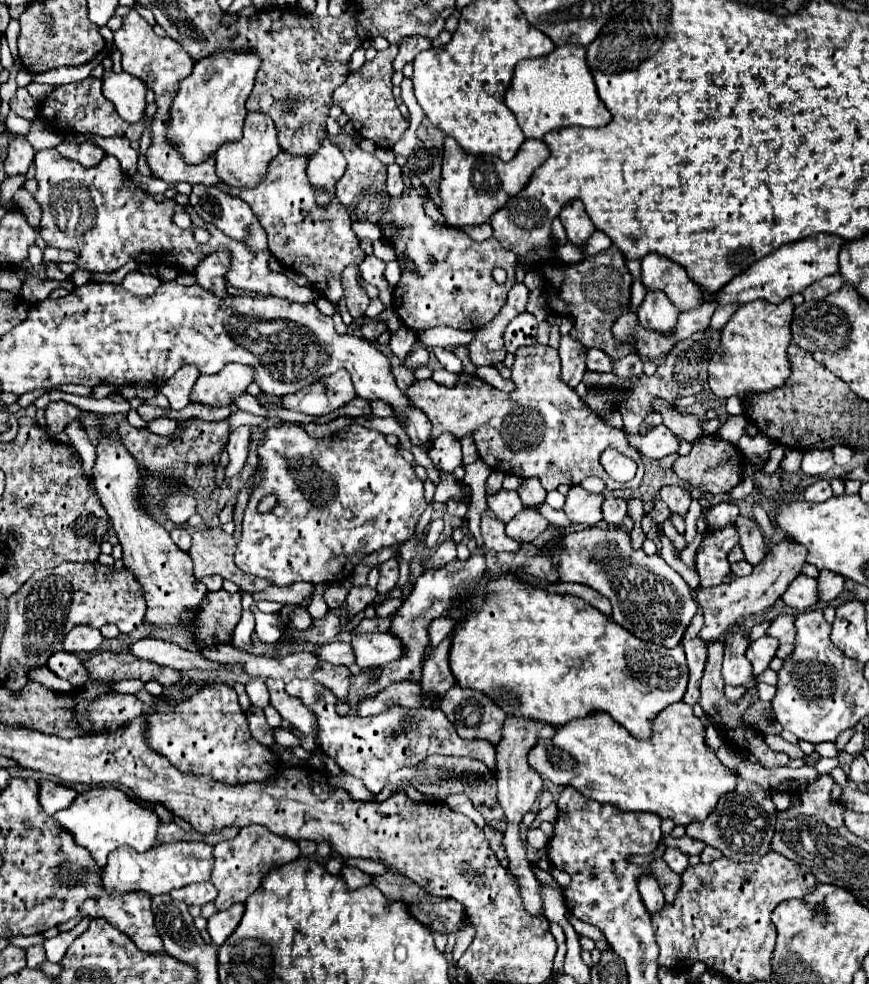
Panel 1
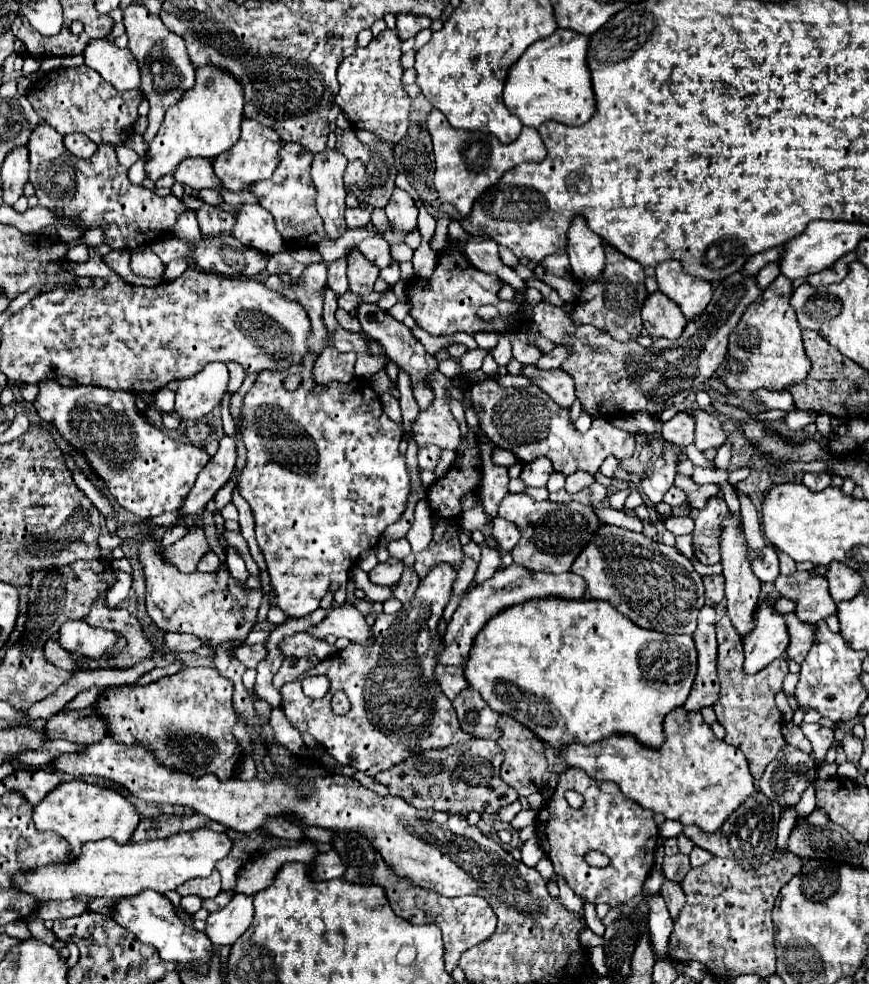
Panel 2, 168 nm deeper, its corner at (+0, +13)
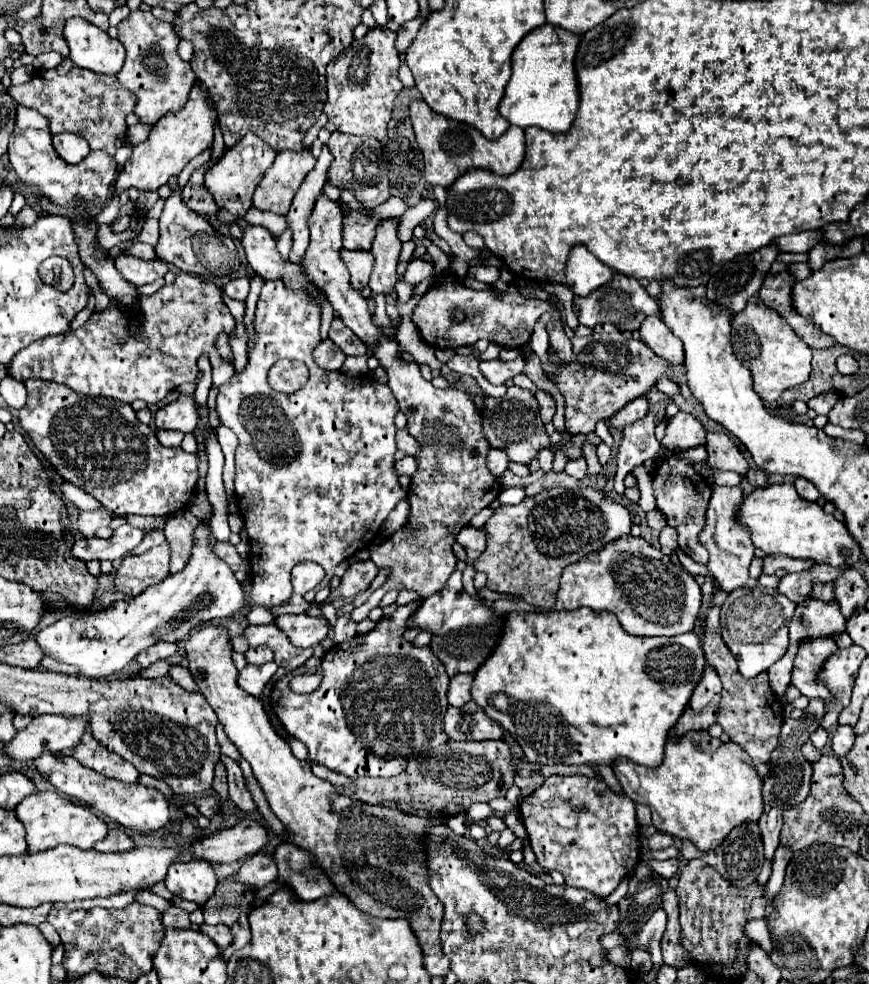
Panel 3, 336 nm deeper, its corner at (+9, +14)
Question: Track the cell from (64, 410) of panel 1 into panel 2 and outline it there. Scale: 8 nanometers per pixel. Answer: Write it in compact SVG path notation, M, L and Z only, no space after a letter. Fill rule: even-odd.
M41 381L35 409L41 421L51 423L59 435L85 457L91 471L113 493L113 499L139 517L153 517L165 511L177 511L191 491L199 471L209 463L203 447L191 441L177 441L147 423L129 391L107 391L93 387L63 387L57 381ZM79 425L81 429L73 429ZM85 429L85 431L83 431Z

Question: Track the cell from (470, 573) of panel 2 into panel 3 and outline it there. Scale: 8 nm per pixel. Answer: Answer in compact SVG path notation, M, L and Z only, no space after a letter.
M456 570L444 588L430 598L426 598L418 612L410 620L410 628L420 626L422 630L428 630L434 634L430 648L436 652L436 656L444 662L448 676L454 674L472 674L476 668L486 660L488 652L496 646L496 640L500 636L500 616L488 608L484 608L478 600L470 598L462 588L462 572Z

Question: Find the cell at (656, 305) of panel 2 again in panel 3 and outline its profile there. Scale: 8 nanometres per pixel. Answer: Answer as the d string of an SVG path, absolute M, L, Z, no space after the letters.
M656 314L646 316L638 334L640 334L642 342L648 344L648 348L652 348L652 352L666 358L668 362L680 364L684 360L684 348L680 344L680 338L672 336L670 328L664 324L664 320L660 316L656 316Z

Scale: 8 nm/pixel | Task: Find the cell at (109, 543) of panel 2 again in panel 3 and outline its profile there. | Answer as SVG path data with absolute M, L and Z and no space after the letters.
M120 526L114 530L112 538L80 538L72 546L72 554L84 562L88 560L118 560L124 558L128 552L132 552L144 538L146 530L132 528L132 526Z

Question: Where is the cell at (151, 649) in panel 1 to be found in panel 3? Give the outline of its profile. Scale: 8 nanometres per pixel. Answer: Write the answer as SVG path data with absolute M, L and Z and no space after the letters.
M256 646L256 648L248 648L244 652L244 658L248 664L266 664L270 660L274 660L272 656L272 650L270 648L264 648L264 646Z

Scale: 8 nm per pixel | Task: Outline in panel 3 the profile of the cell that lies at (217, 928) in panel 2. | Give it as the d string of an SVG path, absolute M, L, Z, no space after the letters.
M200 924L200 932L208 934L220 950L224 950L226 946L232 944L232 934L230 934L230 928L226 924L218 924L218 926L208 926L208 924Z

